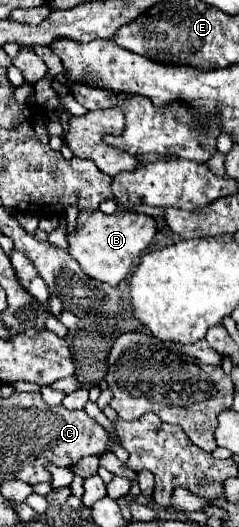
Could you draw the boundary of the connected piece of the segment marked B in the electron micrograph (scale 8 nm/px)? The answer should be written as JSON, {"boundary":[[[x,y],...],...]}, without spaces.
{"boundary":[[[82,210],[76,222],[78,224],[74,234],[68,234],[70,256],[78,260],[78,264],[90,278],[96,278],[98,282],[110,286],[118,286],[132,272],[136,260],[140,258],[140,252],[150,246],[158,232],[156,220],[152,216],[130,210],[120,210],[112,216],[100,210]]]}

